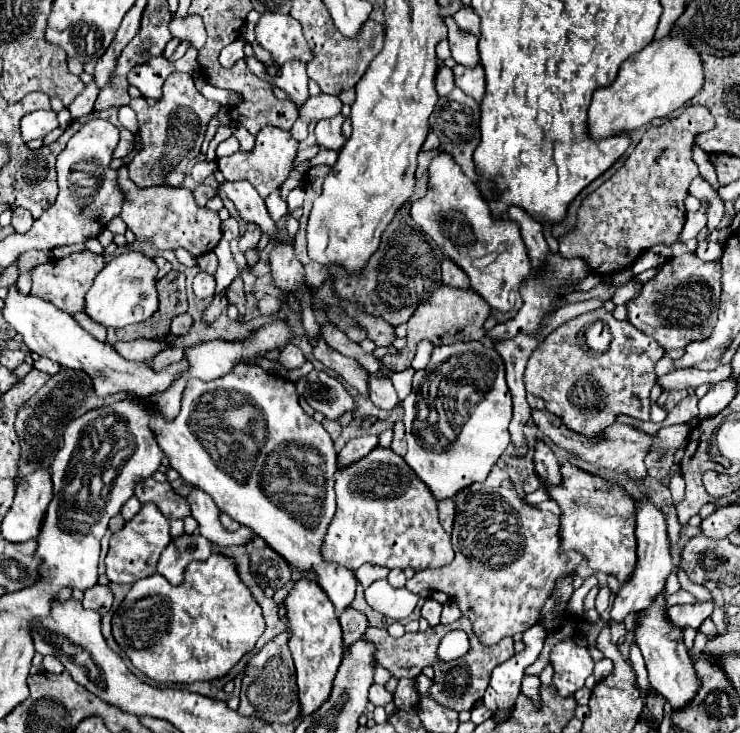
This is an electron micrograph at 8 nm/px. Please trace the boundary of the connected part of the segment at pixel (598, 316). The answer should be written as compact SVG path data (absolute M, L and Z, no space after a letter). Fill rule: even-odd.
M595 309L583 313L549 333L543 343L531 353L525 369L525 389L545 401L545 409L561 419L561 423L583 435L597 437L615 423L617 415L631 415L641 421L649 421L651 403L649 391L655 385L655 363L665 351L655 339L635 331L629 321L617 321L609 311ZM593 321L607 323L613 341L611 349L603 355L591 355L583 351L583 333Z

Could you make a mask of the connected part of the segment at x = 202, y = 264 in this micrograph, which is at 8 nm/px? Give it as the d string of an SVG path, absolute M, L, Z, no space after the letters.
M211 251L211 253L201 255L201 257L197 259L197 265L199 265L199 269L201 269L201 271L215 273L215 269L217 269L217 257L215 257L215 253Z

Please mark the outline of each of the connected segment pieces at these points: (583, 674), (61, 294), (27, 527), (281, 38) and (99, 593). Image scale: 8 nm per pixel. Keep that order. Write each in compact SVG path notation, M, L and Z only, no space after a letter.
M573 637L563 639L553 645L549 653L549 663L553 665L553 685L561 697L573 695L575 689L581 689L585 679L593 673L593 659L587 647L581 647Z
M83 251L83 253L69 255L65 259L51 259L47 263L35 265L31 269L31 295L41 297L41 299L53 303L57 309L75 315L77 311L83 311L85 291L91 287L93 279L103 269L103 265L105 265L103 257L95 255L91 251Z
M35 471L19 481L13 505L1 523L1 537L9 543L37 539L51 499L53 483L49 471Z
M265 13L257 23L255 35L259 45L271 53L275 65L283 65L293 59L309 63L313 59L313 51L301 33L299 21L291 15Z
M93 585L85 591L85 597L83 597L83 607L87 609L95 609L99 611L101 615L109 611L113 603L113 595L109 591L109 587L103 587L103 585Z

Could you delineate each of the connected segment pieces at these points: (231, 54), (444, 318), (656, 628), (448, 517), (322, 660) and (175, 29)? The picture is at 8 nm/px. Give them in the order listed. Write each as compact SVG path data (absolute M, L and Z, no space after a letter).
M239 37L239 39L235 39L231 45L227 45L223 51L221 51L221 55L219 55L219 63L223 65L223 67L233 67L239 59L243 59L243 47L245 47L245 39L243 37Z
M439 287L437 291L433 291L433 295L429 297L427 303L421 303L415 313L411 315L411 319L407 321L407 343L405 347L395 353L395 355L385 355L383 363L387 367L391 367L391 371L405 371L413 357L415 357L415 347L419 341L431 341L433 347L439 345L453 345L453 343L461 343L461 341L481 341L485 337L485 329L483 323L489 317L491 307L487 307L487 303L475 295L475 291L471 289L455 289L455 287Z
M661 595L655 601L655 607L649 607L647 611L637 613L639 625L635 629L635 637L637 637L637 645L643 653L651 685L671 703L673 711L679 711L697 695L701 681L699 681L699 675L695 671L693 659L689 657L689 653L683 645L683 631L679 631L677 627L671 627L671 623L667 623L665 609L667 609L665 607L665 595Z
M453 501L439 503L439 521L441 521L441 525L443 525L443 529L445 529L447 533L451 533L453 519L455 519L455 503L453 503Z
M305 577L293 585L285 599L287 607L287 619L289 619L289 647L295 661L295 673L297 673L297 695L299 695L299 717L311 715L317 711L331 695L331 685L335 679L335 673L339 669L339 663L343 659L345 647L341 641L341 627L335 615L335 609L331 607L331 601L323 591L319 591L317 583L307 581Z
M189 15L185 19L173 19L171 33L173 33L173 37L179 37L181 41L191 41L191 45L195 49L203 47L203 43L205 43L205 27L197 15L193 15L193 17Z

